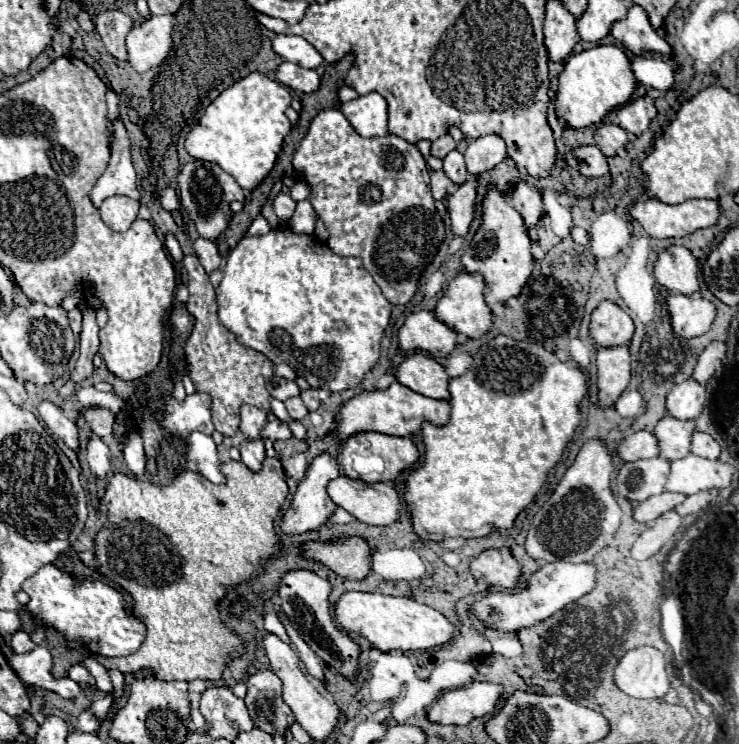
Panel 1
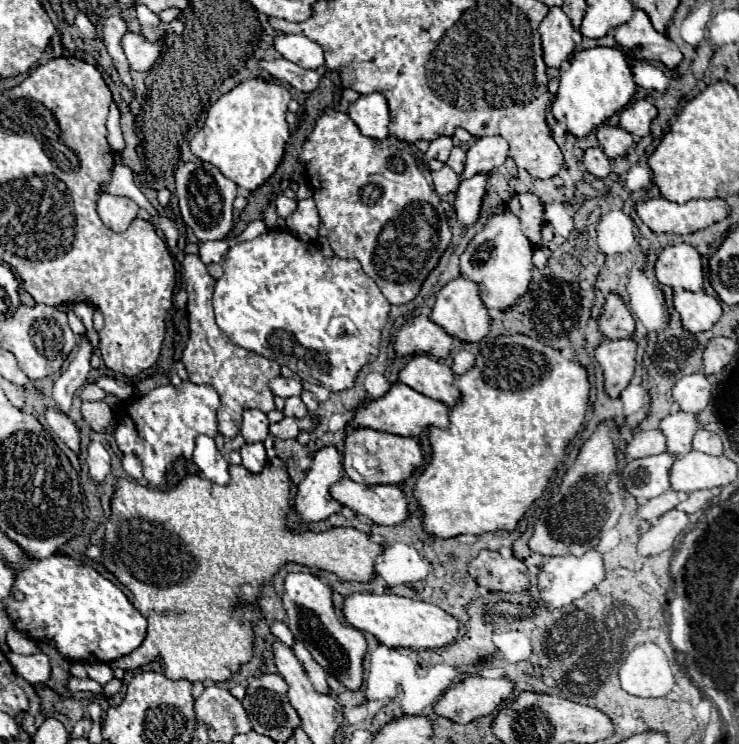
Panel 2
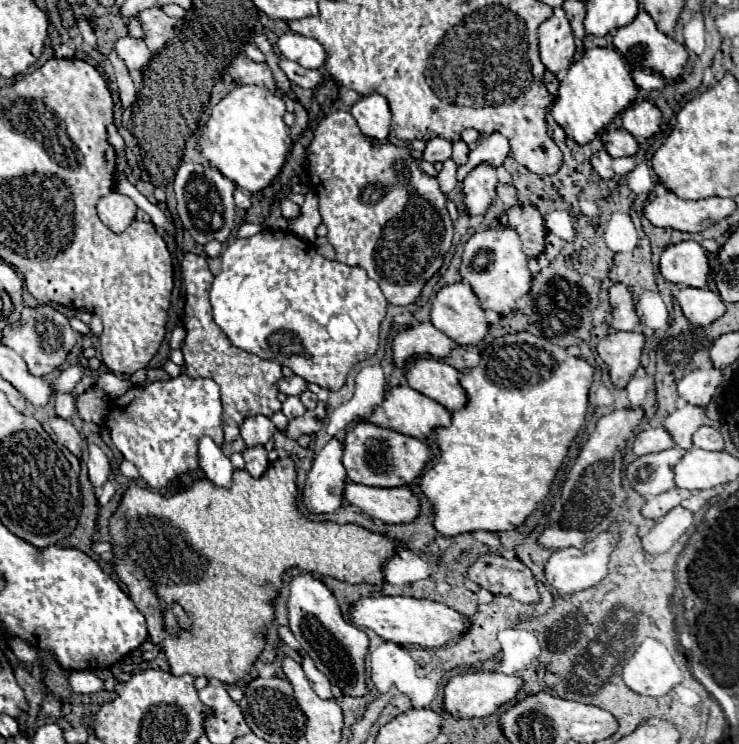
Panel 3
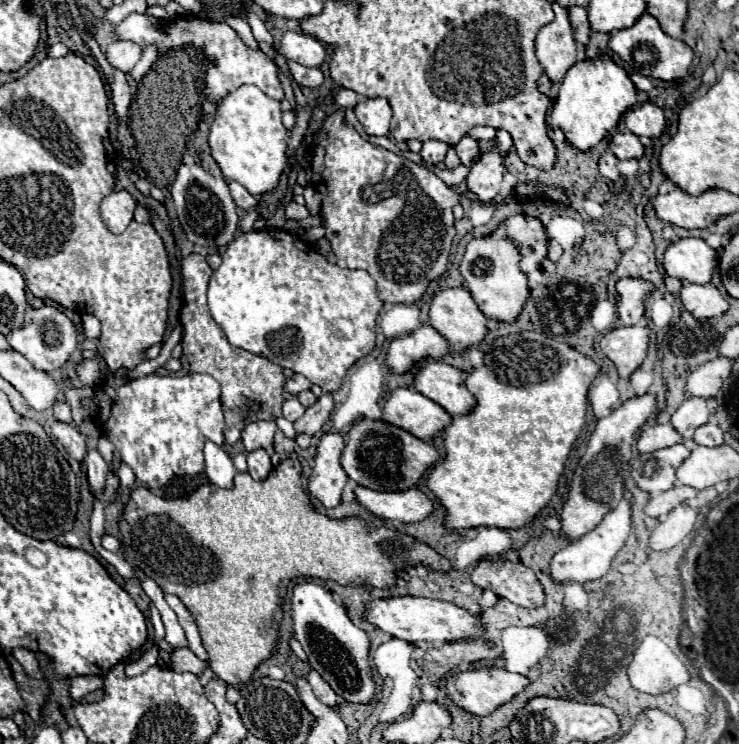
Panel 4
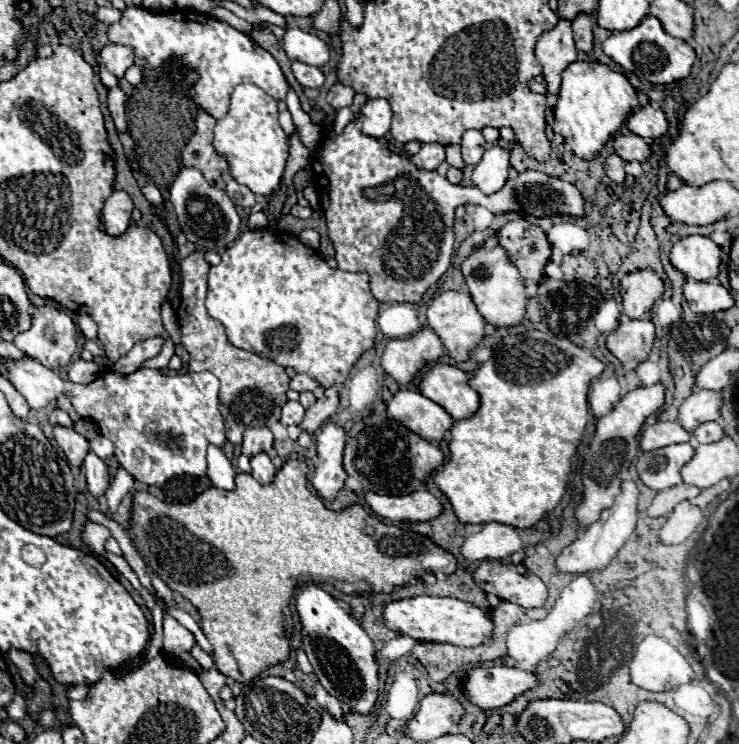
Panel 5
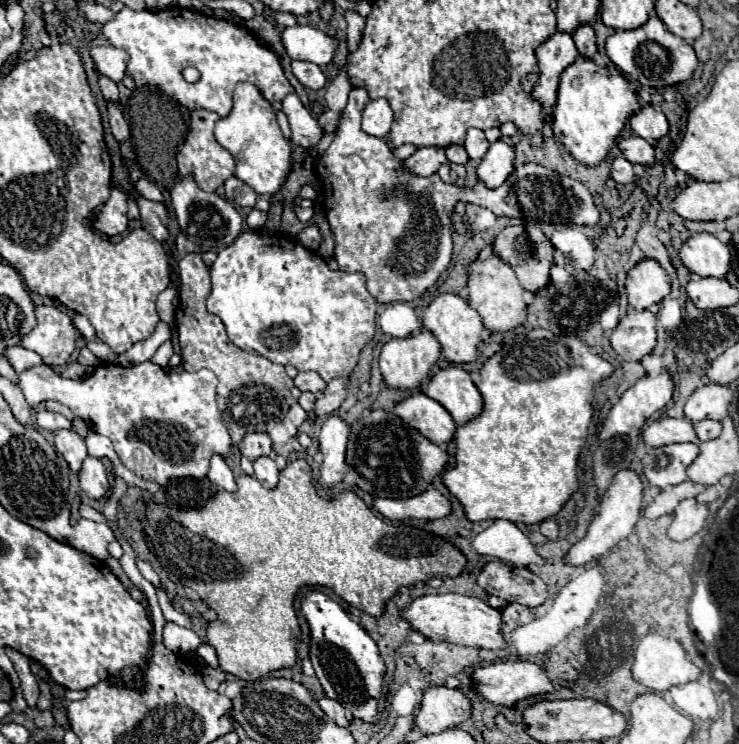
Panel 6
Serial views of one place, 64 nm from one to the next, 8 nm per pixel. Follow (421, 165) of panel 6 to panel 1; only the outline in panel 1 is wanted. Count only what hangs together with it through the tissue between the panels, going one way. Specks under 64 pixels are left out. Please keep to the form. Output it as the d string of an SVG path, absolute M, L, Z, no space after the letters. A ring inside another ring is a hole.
M444 134L444 136L440 136L438 140L432 142L432 156L444 158L448 152L456 150L456 146L458 146L458 142L450 134Z

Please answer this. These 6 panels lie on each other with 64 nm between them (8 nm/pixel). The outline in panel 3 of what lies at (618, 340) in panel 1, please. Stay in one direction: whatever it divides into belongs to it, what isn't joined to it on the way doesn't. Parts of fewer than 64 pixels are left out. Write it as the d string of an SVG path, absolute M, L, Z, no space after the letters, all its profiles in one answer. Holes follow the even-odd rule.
M614 284L608 296L610 296L610 306L612 306L610 328L616 332L634 332L638 328L638 316L634 310L630 290L624 284Z

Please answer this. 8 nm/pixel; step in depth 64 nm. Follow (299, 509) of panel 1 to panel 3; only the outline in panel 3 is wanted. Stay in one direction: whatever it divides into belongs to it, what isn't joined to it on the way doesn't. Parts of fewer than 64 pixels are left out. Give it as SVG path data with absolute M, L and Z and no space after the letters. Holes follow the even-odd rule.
M330 438L318 450L302 488L304 508L312 514L336 512L342 506L342 486L346 470L342 466L342 444Z

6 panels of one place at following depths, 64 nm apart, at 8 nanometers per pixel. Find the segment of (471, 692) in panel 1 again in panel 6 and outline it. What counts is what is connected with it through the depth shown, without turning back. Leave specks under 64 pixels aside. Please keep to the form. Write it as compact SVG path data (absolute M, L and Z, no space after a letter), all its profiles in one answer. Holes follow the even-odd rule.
M496 662L484 668L476 668L472 674L472 680L476 680L476 692L490 704L500 704L500 706L512 706L518 700L524 700L532 694L546 694L554 692L554 686L550 684L546 672L542 666L532 664L532 662Z

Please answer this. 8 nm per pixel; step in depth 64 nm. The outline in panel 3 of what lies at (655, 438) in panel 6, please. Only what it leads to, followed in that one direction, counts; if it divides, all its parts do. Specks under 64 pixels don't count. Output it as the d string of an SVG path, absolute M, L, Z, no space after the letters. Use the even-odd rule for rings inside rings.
M646 428L636 436L636 440L632 444L632 452L636 456L662 452L666 448L672 448L672 438L668 436L668 432L664 428Z

